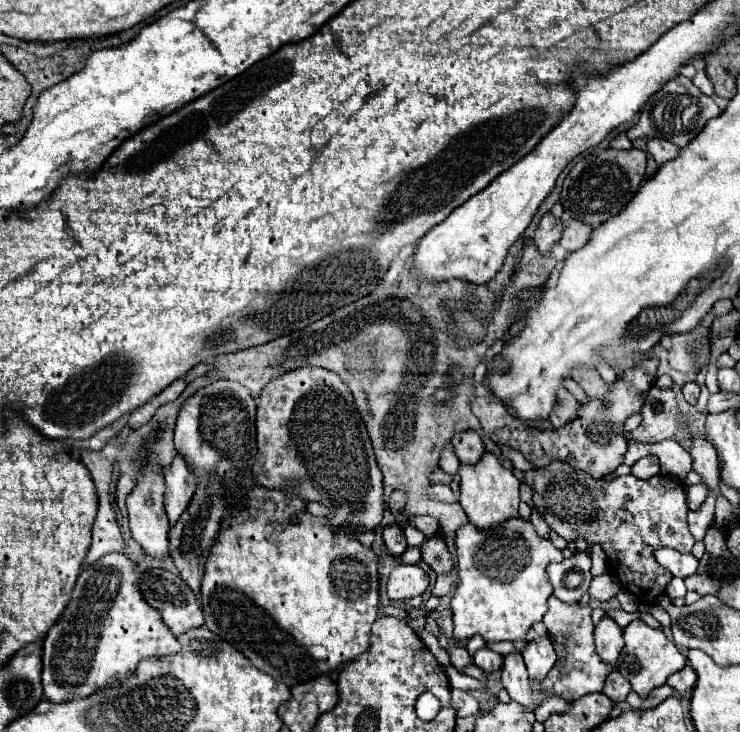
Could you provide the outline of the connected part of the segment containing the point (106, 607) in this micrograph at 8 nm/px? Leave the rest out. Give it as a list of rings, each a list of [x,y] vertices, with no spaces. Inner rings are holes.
[[[108,553],[84,565],[64,613],[44,637],[42,685],[46,699],[62,703],[72,697],[88,697],[112,679],[128,679],[142,659],[166,657],[180,649],[176,635],[144,601],[140,577],[142,567],[124,553]]]

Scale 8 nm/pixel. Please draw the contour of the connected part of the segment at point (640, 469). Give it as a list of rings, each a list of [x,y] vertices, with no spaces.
[[[648,455],[648,457],[642,457],[640,461],[636,461],[632,465],[632,471],[630,471],[634,477],[638,479],[650,479],[654,475],[660,473],[660,461],[656,455]]]

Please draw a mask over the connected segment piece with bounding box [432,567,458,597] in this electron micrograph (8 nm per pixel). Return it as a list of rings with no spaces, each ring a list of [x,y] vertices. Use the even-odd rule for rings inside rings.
[[[454,567],[450,575],[438,575],[436,585],[432,587],[432,595],[434,597],[444,597],[450,591],[452,583],[458,583],[458,567]]]

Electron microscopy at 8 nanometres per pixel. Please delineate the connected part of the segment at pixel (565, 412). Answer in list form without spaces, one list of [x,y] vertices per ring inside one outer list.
[[[560,389],[558,391],[558,401],[554,405],[554,411],[550,413],[550,423],[552,427],[562,427],[566,425],[568,421],[572,421],[576,417],[576,411],[578,411],[578,401],[574,399],[574,395],[566,389]]]

